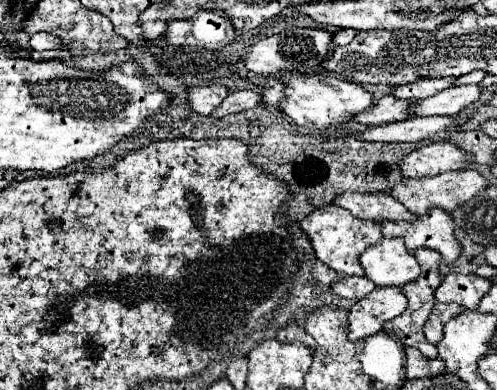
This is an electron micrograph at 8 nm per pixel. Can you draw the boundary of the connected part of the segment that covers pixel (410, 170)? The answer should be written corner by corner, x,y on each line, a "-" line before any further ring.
433,142
409,152
399,162
399,168
405,178
423,178
447,170
461,170
467,164
471,164
469,156
465,156
457,146
449,142

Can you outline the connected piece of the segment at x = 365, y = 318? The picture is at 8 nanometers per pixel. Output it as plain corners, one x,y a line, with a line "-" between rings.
375,288
375,290
371,290
365,298
357,300
349,310
349,330
347,330
349,340
357,342
357,340
363,340
363,338
379,332
387,320
393,320
395,316
399,316
401,312
405,312
405,308
407,308
407,298
401,288

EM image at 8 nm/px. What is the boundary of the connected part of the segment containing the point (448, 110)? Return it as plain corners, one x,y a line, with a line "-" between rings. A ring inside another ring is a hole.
477,84
453,86
453,88
437,92
431,98
415,100
409,108
409,114
411,116
435,116
435,114
451,116
451,114
457,114
461,108
479,100
479,94
481,94
481,88

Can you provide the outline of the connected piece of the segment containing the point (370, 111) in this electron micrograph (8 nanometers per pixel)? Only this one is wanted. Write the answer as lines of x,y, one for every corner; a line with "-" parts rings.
385,94
379,100
375,100
371,108
367,108
365,112
355,114
353,122
367,124
367,126
379,126
379,124
387,124
387,122
399,122
399,120
409,118
409,114
407,114
409,104
411,104
409,100
397,100
391,94

